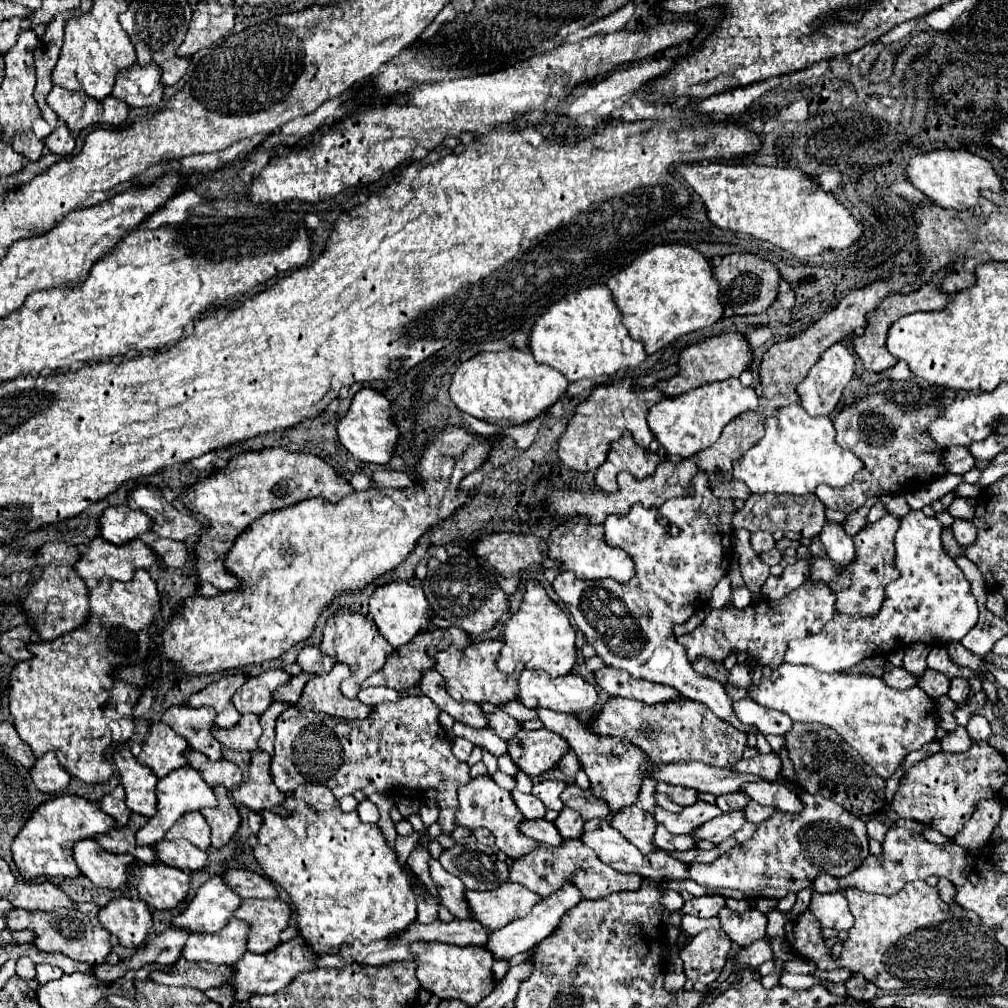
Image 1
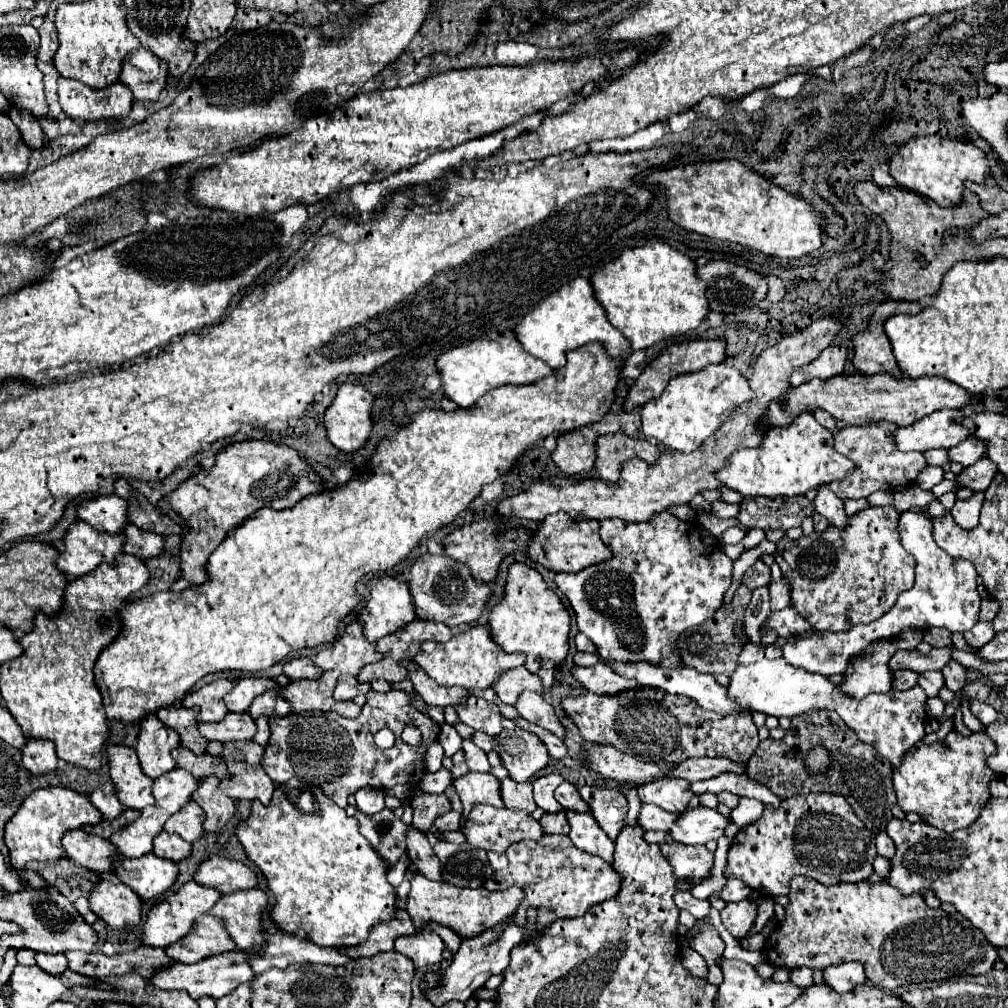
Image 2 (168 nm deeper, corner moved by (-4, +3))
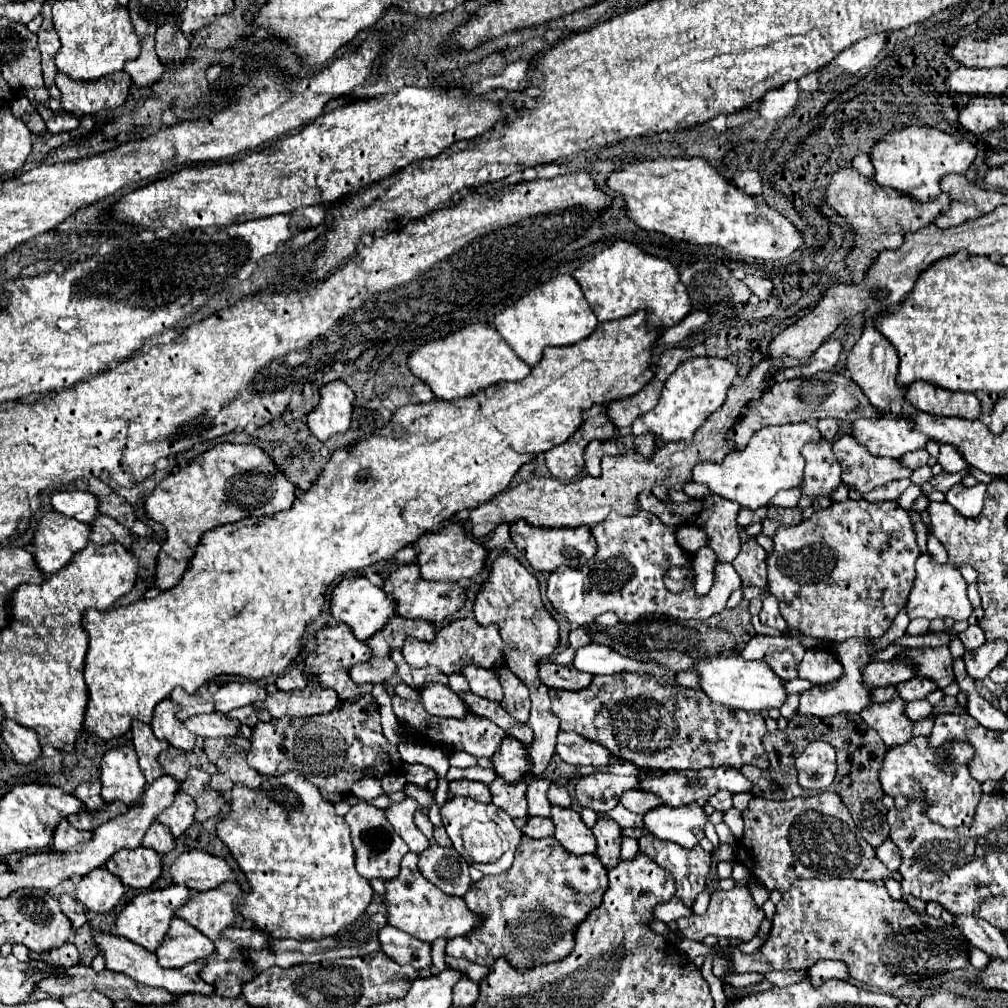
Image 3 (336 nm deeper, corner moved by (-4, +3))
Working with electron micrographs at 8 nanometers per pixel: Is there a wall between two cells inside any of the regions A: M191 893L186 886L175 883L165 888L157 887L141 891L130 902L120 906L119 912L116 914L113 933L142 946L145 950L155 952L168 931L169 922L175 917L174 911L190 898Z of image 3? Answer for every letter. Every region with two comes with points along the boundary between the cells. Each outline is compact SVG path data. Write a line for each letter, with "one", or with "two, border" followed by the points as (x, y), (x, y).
A: one

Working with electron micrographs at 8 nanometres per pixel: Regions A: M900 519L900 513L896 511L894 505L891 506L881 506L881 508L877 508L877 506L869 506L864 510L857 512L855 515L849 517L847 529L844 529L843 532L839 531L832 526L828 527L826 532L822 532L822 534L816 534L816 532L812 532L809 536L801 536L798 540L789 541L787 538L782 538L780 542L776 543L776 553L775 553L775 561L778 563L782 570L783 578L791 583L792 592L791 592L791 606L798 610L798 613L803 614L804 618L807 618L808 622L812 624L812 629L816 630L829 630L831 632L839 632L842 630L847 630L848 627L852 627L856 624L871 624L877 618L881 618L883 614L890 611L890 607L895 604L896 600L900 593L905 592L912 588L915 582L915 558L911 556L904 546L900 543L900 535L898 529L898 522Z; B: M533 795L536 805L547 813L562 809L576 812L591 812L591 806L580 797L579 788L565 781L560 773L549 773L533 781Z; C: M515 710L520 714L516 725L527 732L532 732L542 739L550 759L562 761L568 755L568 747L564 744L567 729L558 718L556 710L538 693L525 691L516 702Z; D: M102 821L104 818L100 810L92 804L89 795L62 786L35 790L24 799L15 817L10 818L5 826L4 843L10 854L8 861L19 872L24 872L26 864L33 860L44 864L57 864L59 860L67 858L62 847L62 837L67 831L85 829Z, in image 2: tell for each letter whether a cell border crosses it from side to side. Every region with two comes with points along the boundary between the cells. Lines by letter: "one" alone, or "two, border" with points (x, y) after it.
A: one
B: two, border (565, 781), (554, 791), (555, 799), (563, 808)
C: two, border (520, 717), (544, 727), (562, 739)
D: one

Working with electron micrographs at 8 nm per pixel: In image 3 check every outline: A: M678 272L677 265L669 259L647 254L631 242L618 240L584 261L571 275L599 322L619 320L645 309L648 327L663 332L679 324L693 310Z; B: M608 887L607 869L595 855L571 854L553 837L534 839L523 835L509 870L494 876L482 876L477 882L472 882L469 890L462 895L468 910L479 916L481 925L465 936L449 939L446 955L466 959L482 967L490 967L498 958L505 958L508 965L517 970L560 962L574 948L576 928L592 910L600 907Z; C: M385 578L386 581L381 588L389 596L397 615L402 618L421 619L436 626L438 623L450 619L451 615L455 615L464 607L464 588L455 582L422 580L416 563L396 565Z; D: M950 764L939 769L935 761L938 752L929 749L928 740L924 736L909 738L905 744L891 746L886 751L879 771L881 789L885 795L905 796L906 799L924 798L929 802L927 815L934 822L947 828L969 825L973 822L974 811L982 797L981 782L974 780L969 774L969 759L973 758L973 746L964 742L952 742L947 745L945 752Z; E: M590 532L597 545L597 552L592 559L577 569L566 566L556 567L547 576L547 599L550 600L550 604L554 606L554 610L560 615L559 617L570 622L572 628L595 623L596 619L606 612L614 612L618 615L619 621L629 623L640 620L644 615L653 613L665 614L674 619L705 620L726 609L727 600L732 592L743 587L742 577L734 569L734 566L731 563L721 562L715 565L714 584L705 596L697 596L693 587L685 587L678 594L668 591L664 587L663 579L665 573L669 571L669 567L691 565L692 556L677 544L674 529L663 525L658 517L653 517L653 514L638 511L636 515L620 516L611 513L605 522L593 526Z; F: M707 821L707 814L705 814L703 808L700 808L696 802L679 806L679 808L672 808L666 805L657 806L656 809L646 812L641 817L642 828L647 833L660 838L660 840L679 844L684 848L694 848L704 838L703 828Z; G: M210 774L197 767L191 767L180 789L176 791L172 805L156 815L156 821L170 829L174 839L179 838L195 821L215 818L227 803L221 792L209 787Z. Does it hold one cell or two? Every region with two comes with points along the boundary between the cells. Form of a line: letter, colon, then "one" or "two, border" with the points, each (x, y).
A: one
B: one
C: one
D: one
E: one
F: one
G: two, border (180, 789), (191, 797), (196, 806), (193, 814), (195, 820)

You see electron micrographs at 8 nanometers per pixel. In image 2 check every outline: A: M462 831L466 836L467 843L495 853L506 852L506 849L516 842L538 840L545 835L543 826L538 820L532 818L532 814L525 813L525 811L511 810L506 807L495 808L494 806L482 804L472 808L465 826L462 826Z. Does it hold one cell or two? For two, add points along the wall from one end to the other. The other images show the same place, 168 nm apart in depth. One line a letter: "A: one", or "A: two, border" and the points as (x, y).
A: one

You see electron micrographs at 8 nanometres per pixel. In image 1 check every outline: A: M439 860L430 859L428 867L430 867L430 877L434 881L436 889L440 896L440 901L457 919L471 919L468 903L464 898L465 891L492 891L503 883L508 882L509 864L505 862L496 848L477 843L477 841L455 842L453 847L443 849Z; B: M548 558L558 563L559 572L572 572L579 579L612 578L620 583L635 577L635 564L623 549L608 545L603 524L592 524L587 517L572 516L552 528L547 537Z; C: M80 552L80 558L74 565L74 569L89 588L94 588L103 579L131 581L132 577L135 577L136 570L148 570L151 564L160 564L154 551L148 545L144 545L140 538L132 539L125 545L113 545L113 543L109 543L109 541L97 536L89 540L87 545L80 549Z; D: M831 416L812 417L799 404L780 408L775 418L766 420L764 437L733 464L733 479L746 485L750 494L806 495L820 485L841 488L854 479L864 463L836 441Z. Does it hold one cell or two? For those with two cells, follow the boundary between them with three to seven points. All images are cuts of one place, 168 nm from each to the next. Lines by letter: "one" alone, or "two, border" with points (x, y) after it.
A: two, border (439, 860), (439, 864), (447, 872), (457, 876), (466, 889)
B: one
C: one
D: one

